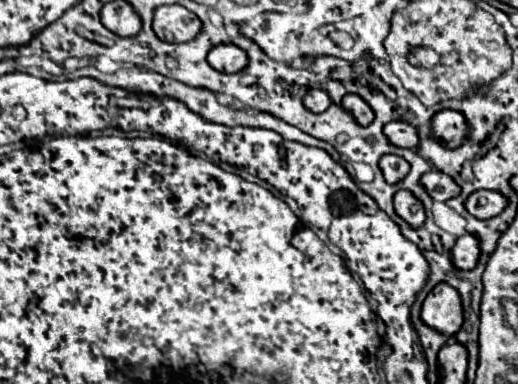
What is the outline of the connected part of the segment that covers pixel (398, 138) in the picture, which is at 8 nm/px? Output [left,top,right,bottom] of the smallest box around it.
[384,122,420,148]

